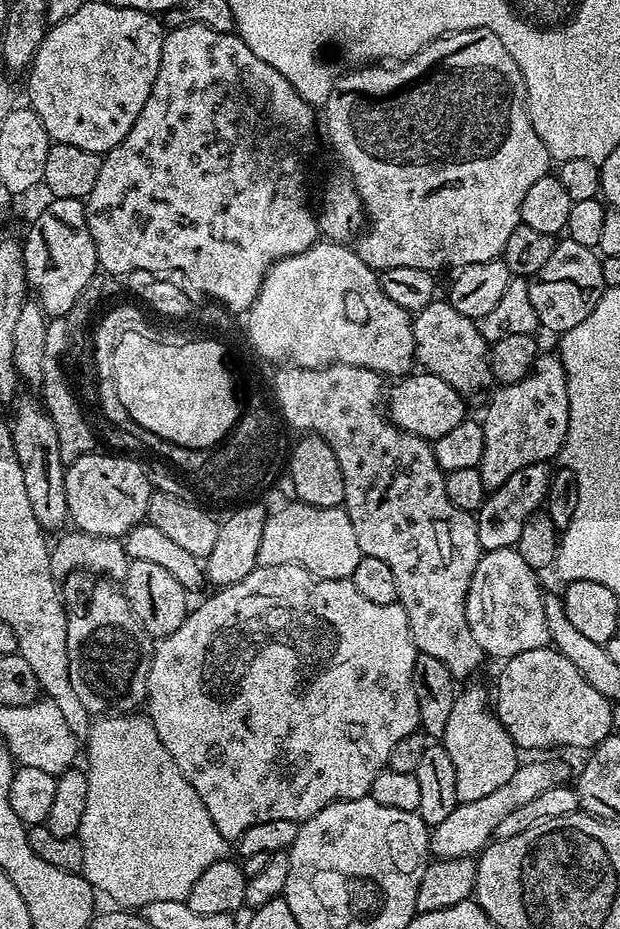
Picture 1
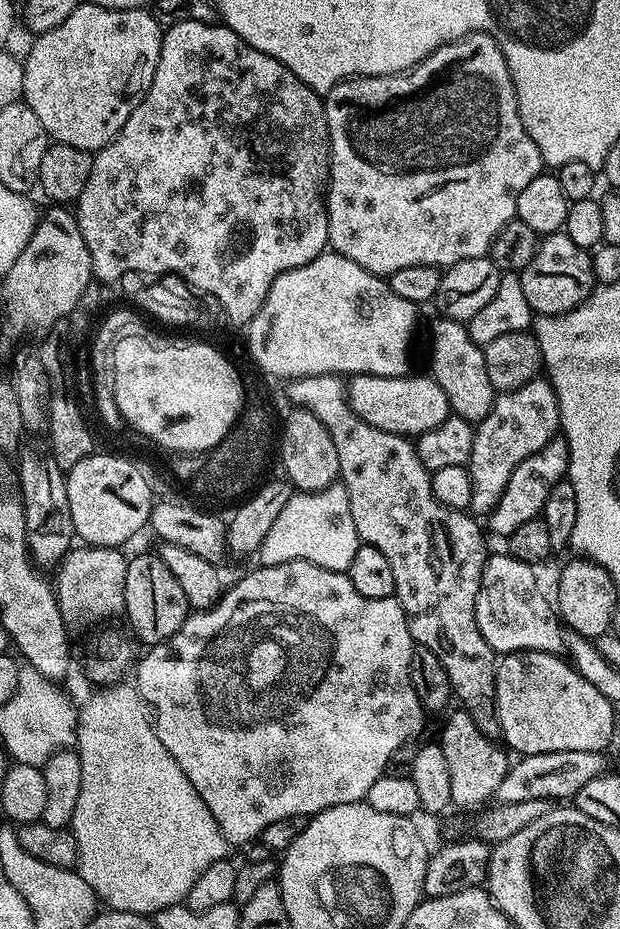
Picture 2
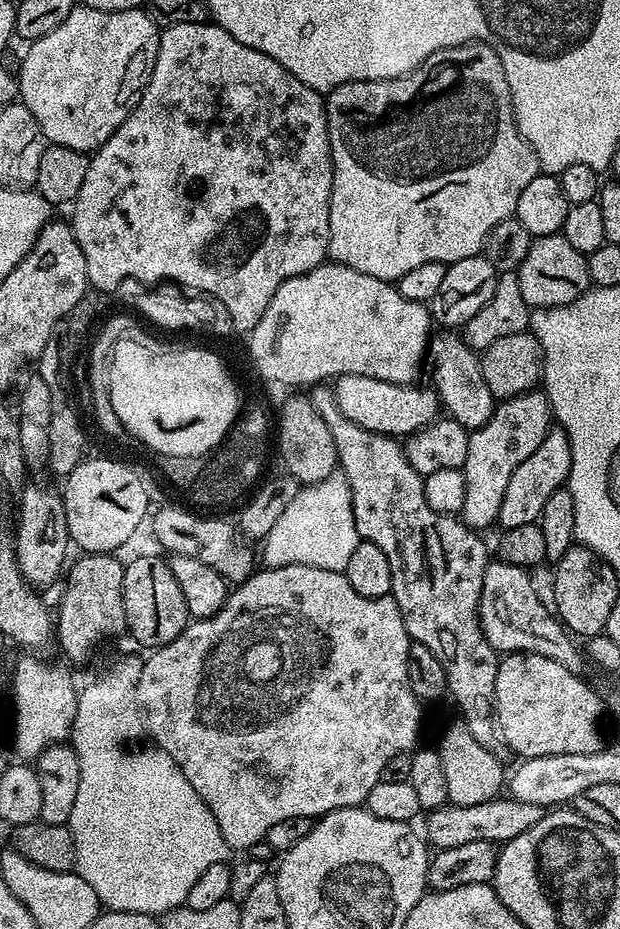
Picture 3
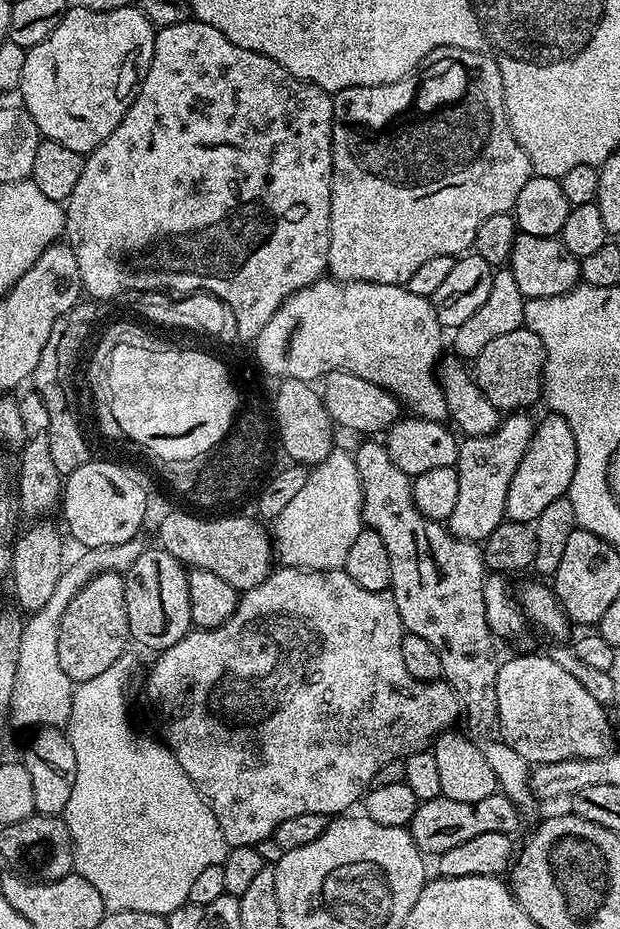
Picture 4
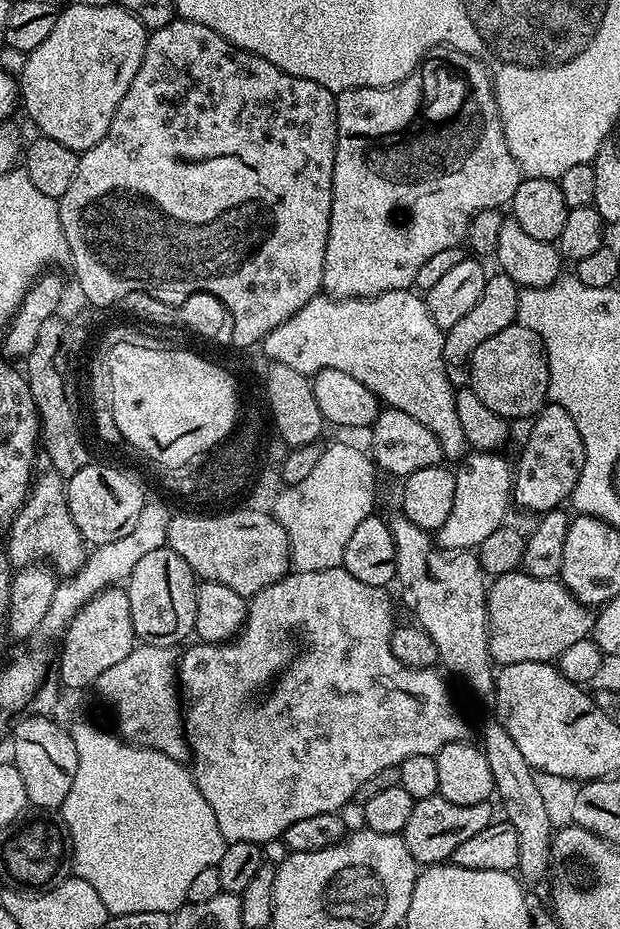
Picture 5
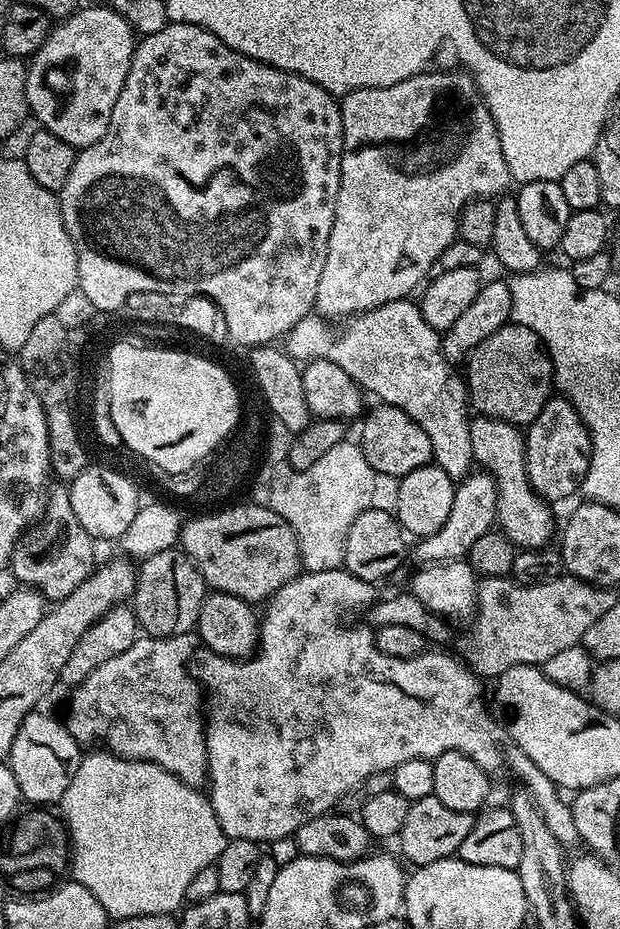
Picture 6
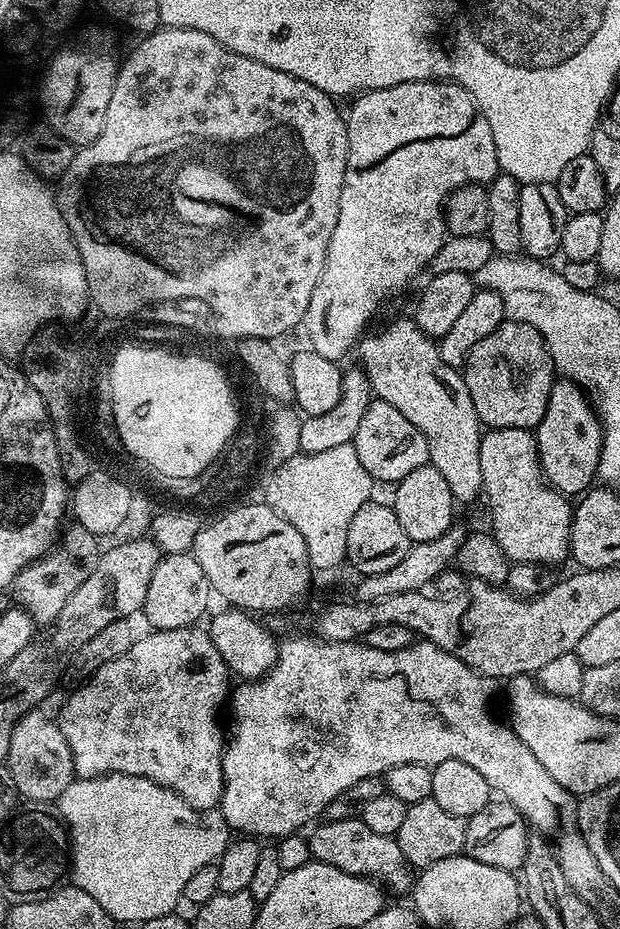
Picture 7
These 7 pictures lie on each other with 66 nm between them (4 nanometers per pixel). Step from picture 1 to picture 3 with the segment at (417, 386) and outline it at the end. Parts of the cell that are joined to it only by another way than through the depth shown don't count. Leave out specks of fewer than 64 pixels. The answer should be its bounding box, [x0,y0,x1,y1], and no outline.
[334,374,442,438]

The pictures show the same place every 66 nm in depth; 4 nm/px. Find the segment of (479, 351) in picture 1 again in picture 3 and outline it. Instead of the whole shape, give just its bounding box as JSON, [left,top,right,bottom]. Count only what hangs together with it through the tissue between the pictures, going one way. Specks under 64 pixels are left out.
[427,331,498,430]

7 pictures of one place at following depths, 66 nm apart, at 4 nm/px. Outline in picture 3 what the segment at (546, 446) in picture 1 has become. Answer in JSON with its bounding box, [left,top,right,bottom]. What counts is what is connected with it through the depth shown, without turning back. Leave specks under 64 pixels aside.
[458,391,553,530]

